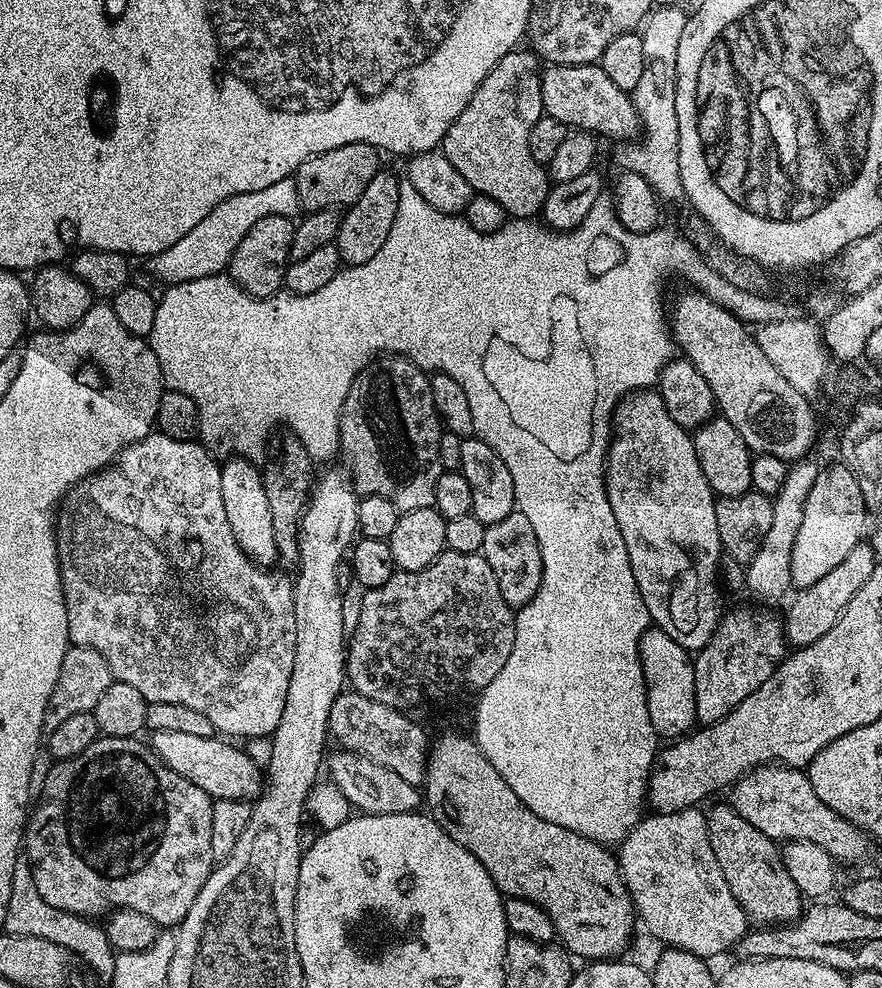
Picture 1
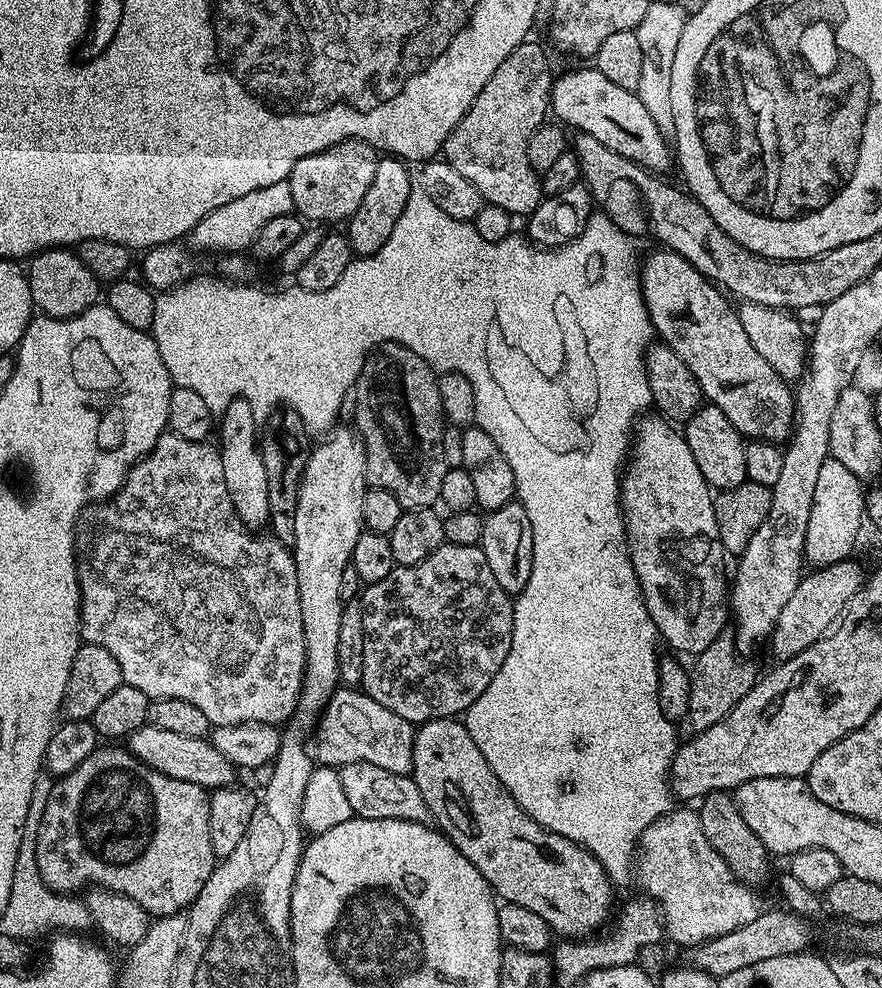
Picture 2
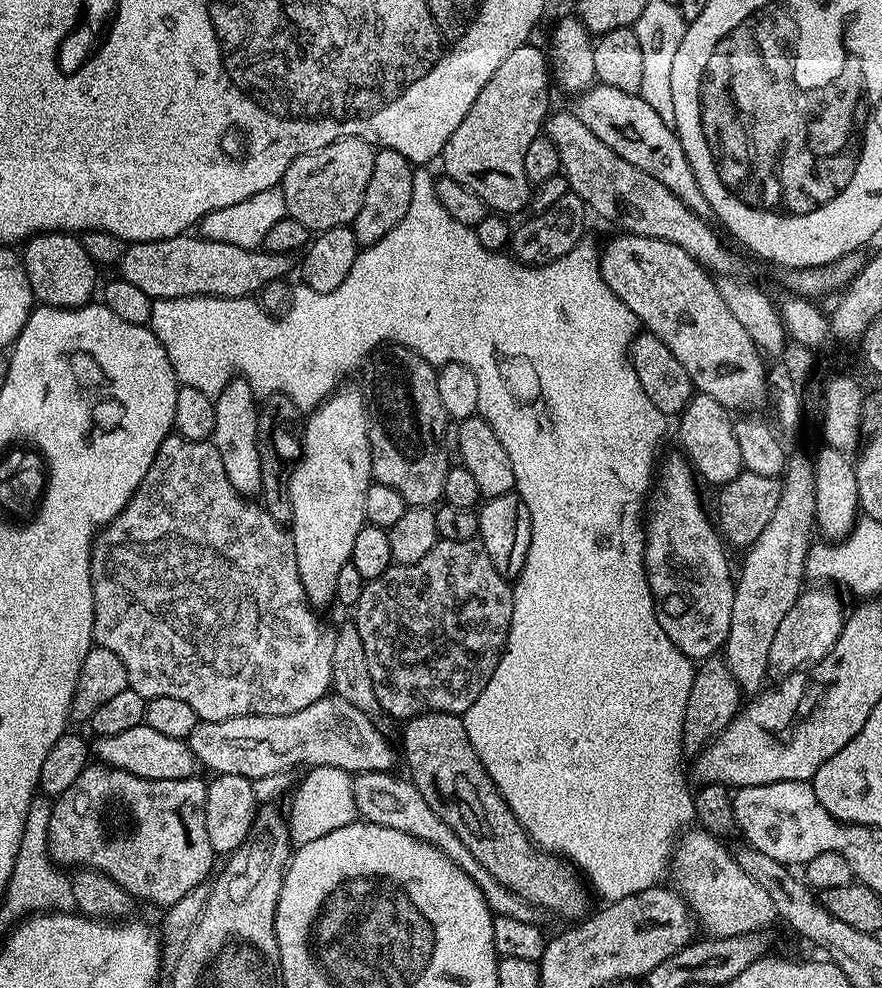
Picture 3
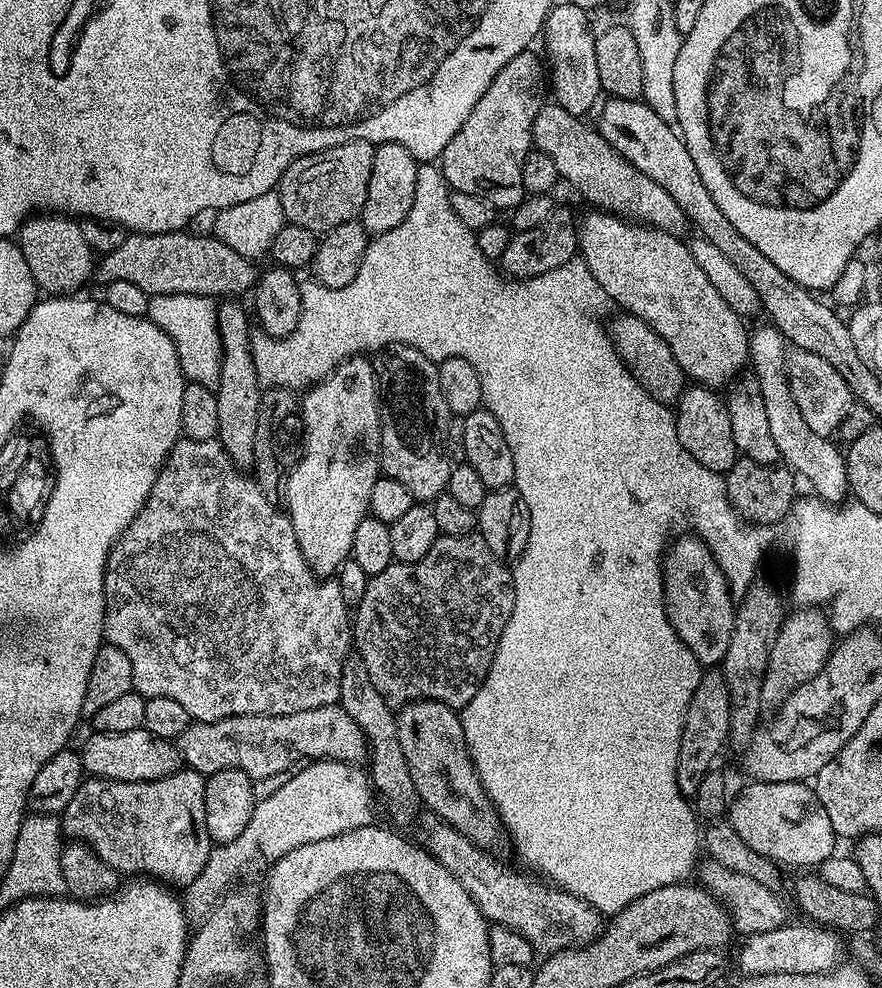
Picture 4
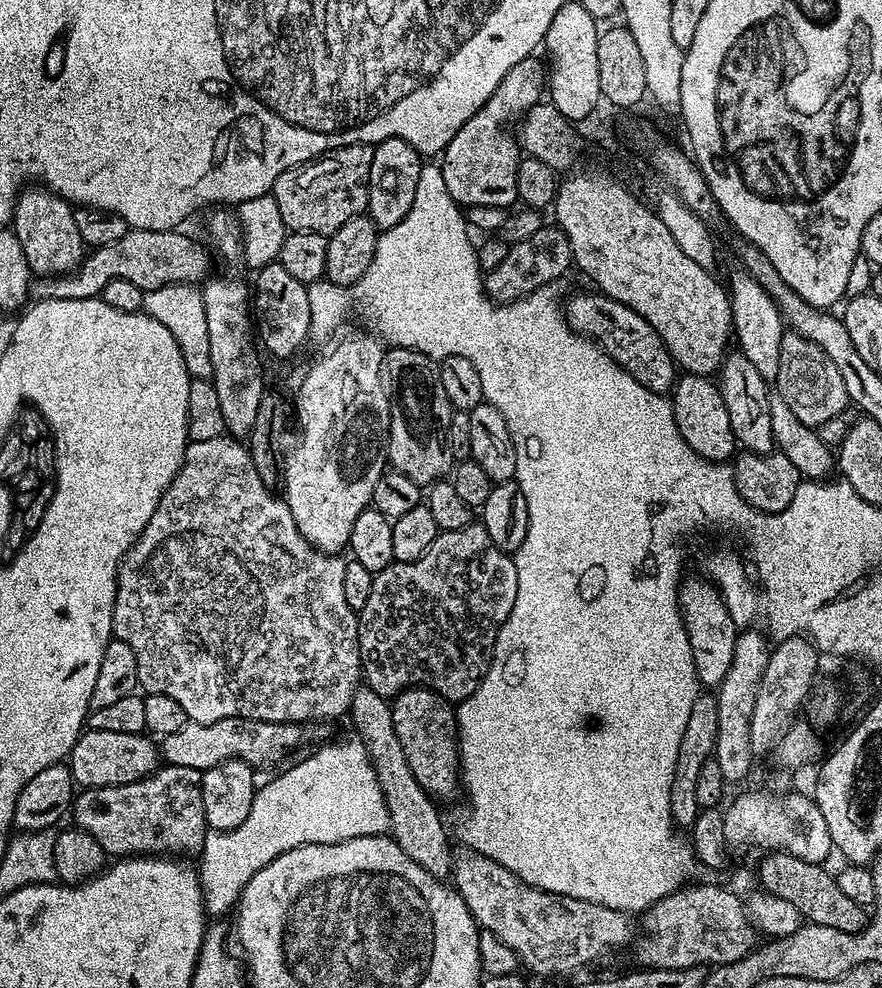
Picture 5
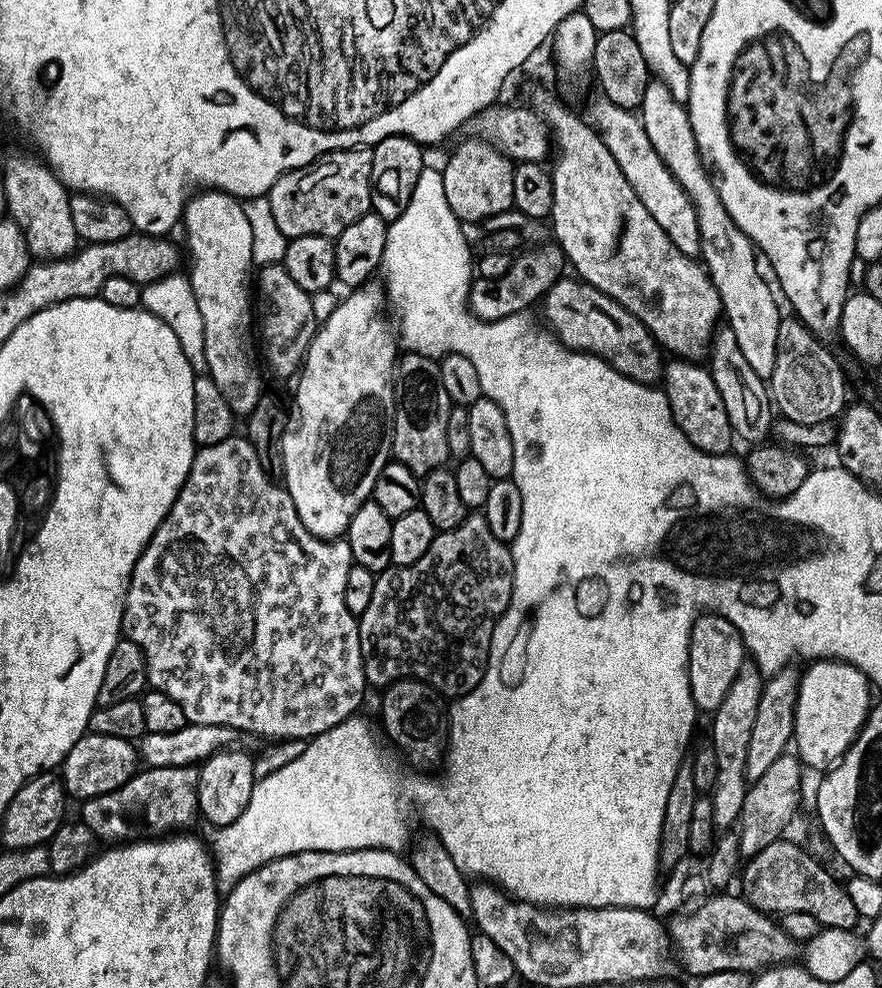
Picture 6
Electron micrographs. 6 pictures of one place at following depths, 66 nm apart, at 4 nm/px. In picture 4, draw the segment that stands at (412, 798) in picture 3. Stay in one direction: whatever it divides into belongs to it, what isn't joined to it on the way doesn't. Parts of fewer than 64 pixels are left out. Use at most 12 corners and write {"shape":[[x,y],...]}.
{"shape":[[431,814],[427,851],[533,953],[588,944],[602,913],[498,864]]}

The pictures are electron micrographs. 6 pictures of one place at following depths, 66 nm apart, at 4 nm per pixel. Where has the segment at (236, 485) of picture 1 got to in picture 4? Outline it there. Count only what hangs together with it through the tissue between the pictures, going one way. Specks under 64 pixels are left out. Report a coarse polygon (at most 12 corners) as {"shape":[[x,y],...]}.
{"shape":[[240,302],[217,307],[218,439],[254,462],[262,381]]}

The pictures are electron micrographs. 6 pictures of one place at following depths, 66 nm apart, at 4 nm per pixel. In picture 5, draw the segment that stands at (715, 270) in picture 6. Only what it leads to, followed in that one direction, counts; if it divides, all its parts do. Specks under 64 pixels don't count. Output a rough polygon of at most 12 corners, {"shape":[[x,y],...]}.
{"shape":[[736,270],[735,347],[775,382],[786,331],[778,306],[751,274]]}

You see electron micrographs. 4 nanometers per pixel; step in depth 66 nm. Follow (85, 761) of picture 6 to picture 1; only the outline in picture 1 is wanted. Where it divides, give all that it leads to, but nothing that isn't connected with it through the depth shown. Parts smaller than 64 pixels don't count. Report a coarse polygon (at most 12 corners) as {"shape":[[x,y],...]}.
{"shape":[[151,733],[156,757],[213,800],[255,801],[261,765],[216,734]]}

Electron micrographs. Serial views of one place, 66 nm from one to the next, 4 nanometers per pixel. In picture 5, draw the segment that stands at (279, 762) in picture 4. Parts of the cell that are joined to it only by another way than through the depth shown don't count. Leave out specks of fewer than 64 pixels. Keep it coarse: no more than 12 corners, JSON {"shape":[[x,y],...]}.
{"shape":[[188,723],[158,744],[165,765],[254,770],[304,740],[303,724]]}

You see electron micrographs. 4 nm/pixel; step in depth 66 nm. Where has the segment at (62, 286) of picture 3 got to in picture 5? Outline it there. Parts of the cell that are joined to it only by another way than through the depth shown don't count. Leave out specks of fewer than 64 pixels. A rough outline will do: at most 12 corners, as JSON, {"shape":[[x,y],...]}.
{"shape":[[43,186],[17,197],[12,231],[33,275],[79,267],[73,205]]}

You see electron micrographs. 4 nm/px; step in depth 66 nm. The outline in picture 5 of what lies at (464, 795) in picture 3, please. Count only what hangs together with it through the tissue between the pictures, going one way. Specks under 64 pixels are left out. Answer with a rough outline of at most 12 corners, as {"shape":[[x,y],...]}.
{"shape":[[428,688],[391,701],[410,771],[432,798],[462,788],[456,708]]}

